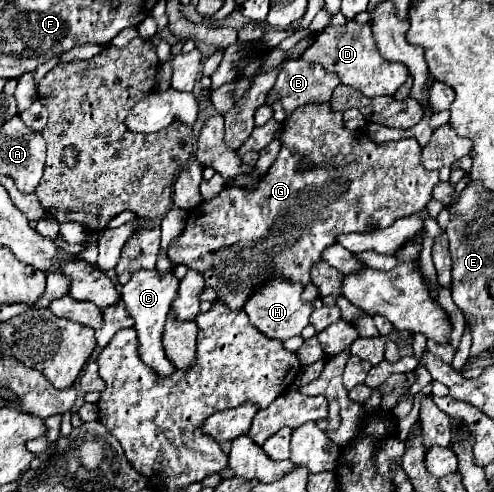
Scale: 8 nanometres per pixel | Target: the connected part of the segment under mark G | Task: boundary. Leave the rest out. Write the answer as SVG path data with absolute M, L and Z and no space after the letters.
M304 104L304 108L296 108L288 114L280 136L280 154L260 178L258 186L226 186L216 198L204 200L198 210L194 208L188 214L180 238L168 248L172 264L184 264L200 272L204 280L208 280L208 286L218 294L218 302L228 304L230 310L244 308L254 290L276 276L302 284L304 302L316 300L320 290L310 280L310 268L322 260L322 252L328 246L338 244L340 234L364 234L420 212L432 200L432 188L438 184L438 172L426 170L420 164L420 146L416 138L378 144L366 134L348 132L342 124L342 114L332 110L330 104Z

